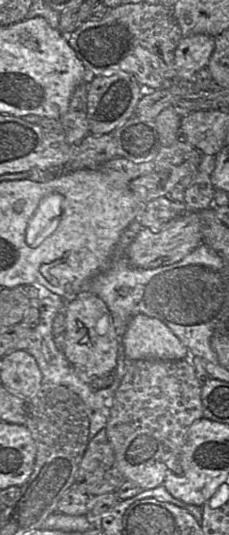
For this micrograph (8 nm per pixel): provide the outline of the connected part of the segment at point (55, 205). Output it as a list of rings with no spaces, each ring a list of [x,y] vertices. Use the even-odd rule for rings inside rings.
[[[59,193],[48,194],[41,200],[27,227],[26,243],[30,247],[38,246],[35,239],[47,226],[54,227],[55,231],[62,214],[62,202],[63,196]]]

